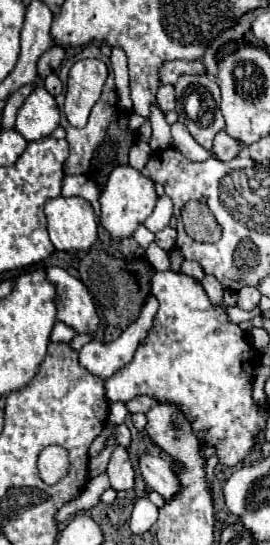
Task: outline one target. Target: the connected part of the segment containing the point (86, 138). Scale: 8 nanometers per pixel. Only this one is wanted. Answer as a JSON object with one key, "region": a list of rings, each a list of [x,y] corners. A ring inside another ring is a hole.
{"region":[[[109,68],[109,78],[103,86],[103,94],[101,94],[99,102],[93,106],[93,114],[89,116],[89,122],[85,128],[73,128],[61,114],[61,126],[67,132],[65,140],[69,142],[65,174],[87,175],[89,173],[93,152],[95,152],[97,144],[105,138],[115,104],[117,104],[117,92],[115,92],[115,84],[113,84],[113,72]]]}

